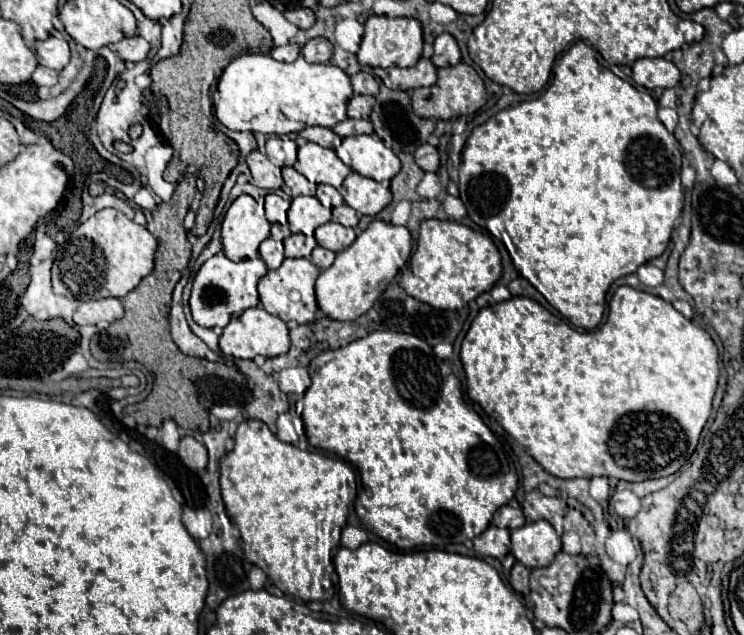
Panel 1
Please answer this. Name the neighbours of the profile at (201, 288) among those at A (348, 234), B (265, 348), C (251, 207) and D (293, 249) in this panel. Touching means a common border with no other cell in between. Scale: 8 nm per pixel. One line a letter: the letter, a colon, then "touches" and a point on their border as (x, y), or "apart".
A: apart
B: touches (239, 315)
C: touches (238, 260)
D: apart

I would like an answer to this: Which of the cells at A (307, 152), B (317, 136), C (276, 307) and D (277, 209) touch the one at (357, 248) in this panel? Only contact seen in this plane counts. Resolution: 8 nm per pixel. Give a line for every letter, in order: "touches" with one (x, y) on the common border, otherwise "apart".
A: apart
B: apart
C: touches (314, 293)
D: apart

